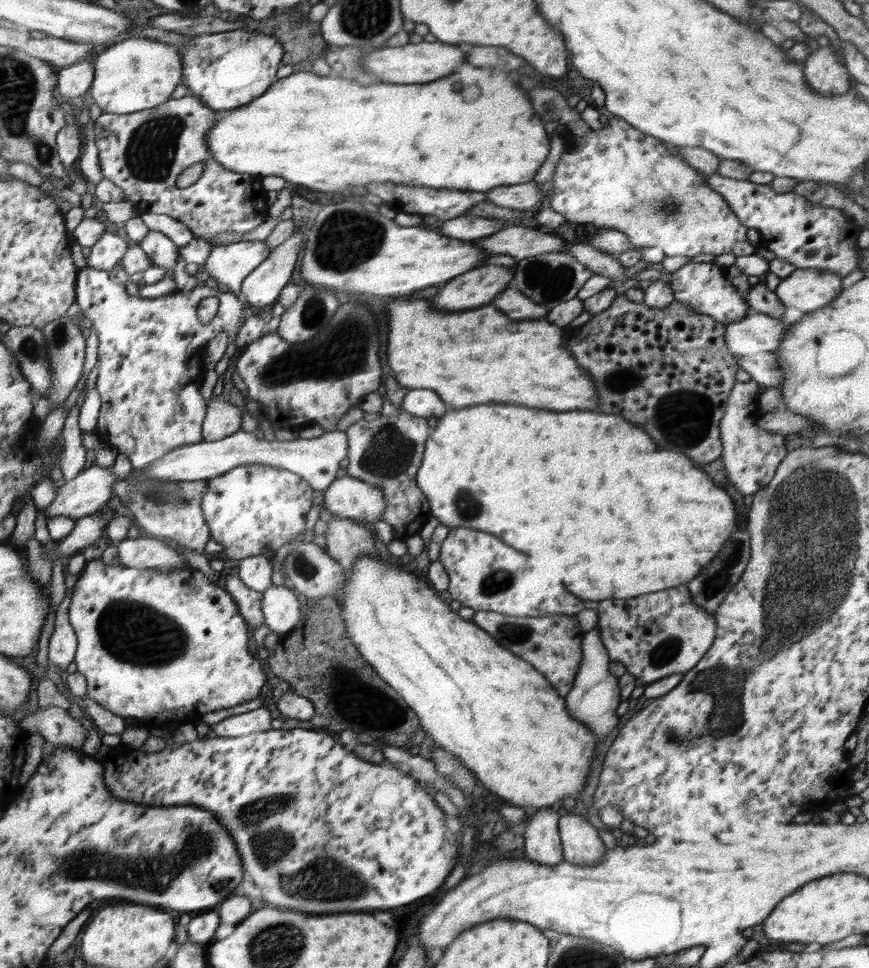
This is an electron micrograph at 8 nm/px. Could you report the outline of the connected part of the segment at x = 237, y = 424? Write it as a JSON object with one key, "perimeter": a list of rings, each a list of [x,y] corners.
{"perimeter":[[[213,395],[207,405],[202,426],[202,441],[214,442],[241,430],[242,408],[232,405],[221,395]]]}

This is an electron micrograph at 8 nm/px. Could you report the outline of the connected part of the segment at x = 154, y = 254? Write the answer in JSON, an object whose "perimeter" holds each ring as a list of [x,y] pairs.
{"perimeter":[[[149,230],[146,238],[138,245],[148,255],[152,265],[173,270],[176,259],[179,258],[179,247],[168,235]]]}

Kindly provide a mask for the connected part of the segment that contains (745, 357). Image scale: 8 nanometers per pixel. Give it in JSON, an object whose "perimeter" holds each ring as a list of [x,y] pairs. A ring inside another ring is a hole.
{"perimeter":[[[763,313],[746,316],[738,322],[727,324],[725,341],[728,351],[736,357],[738,366],[750,374],[751,379],[760,385],[777,386],[783,379],[783,372],[778,366],[778,348],[780,341],[787,331],[784,322],[776,321],[774,318]]]}

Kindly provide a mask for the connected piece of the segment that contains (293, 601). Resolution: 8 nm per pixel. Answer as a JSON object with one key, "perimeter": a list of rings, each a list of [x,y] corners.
{"perimeter":[[[272,585],[262,592],[261,609],[265,624],[276,634],[290,633],[301,621],[303,599],[288,587]]]}

